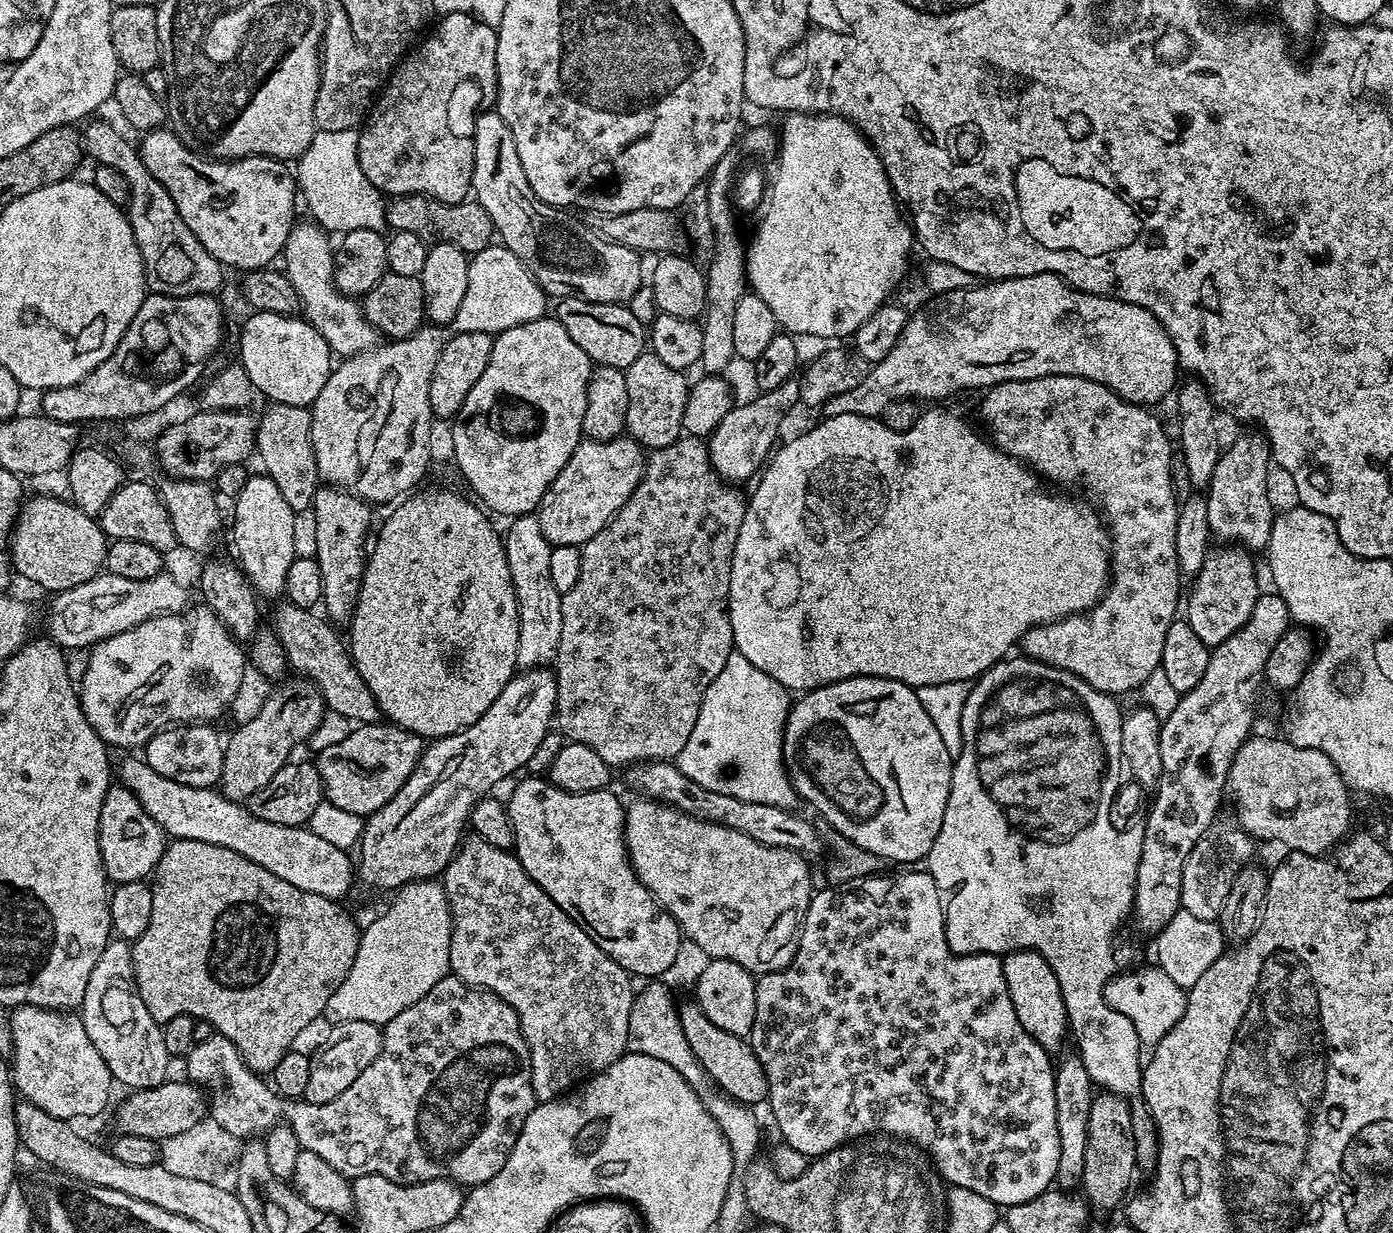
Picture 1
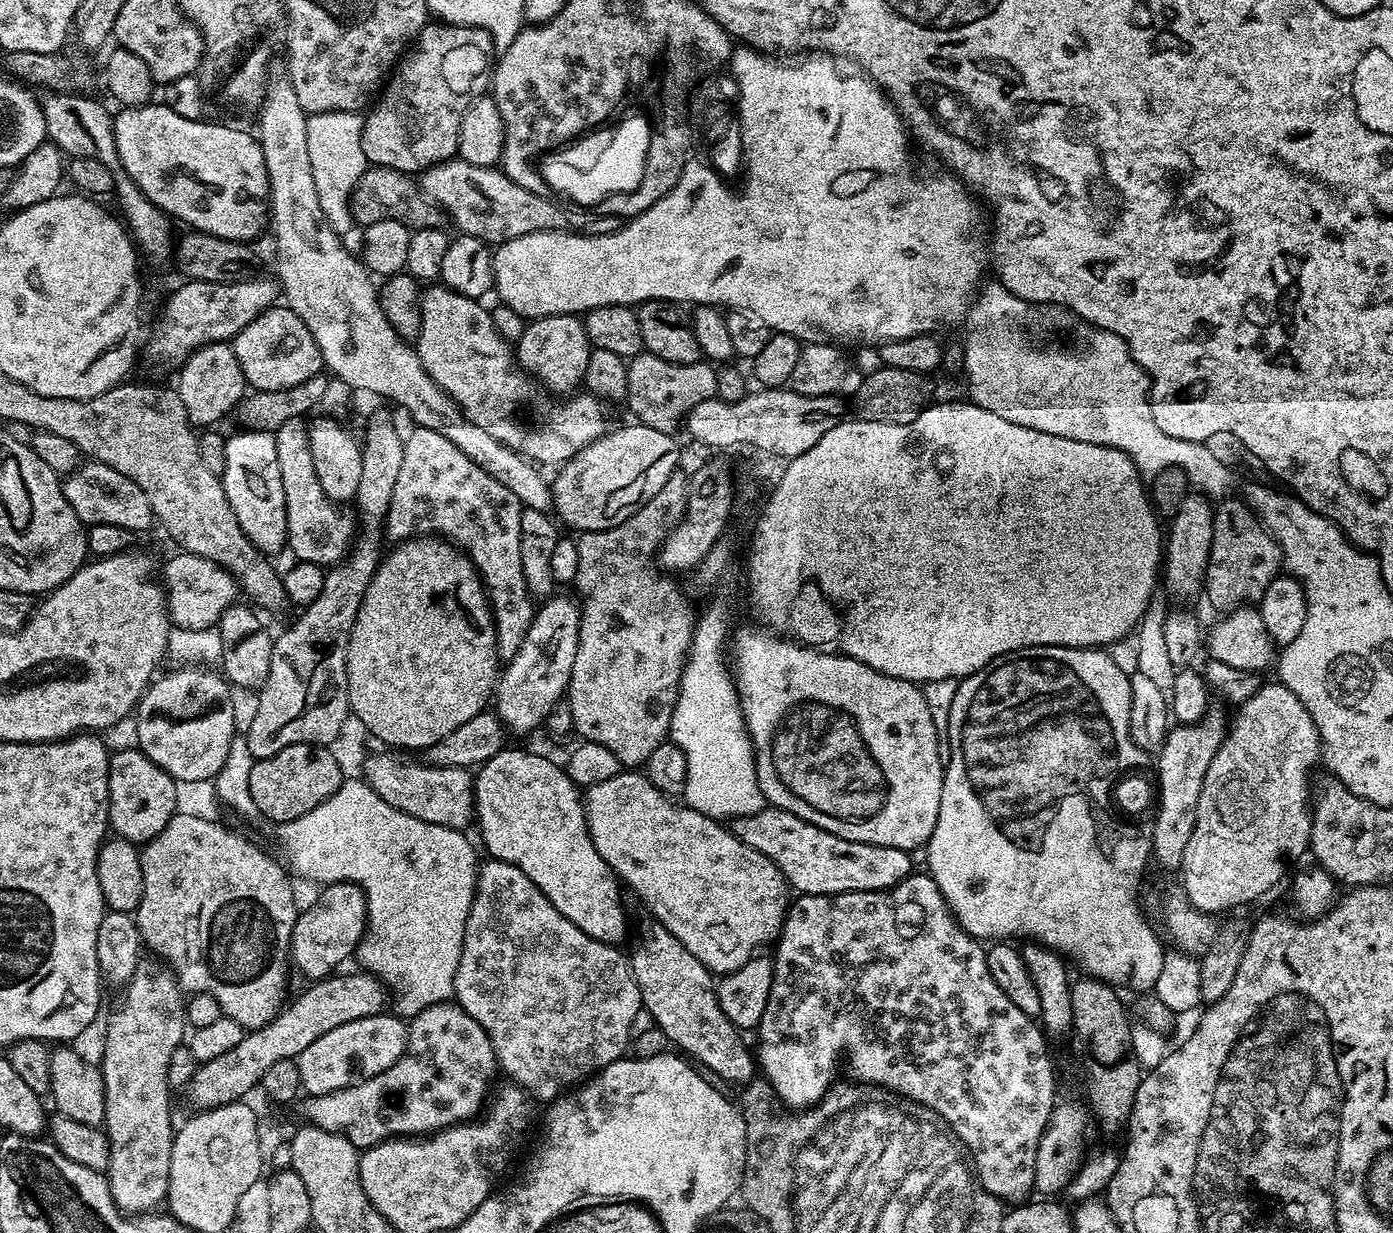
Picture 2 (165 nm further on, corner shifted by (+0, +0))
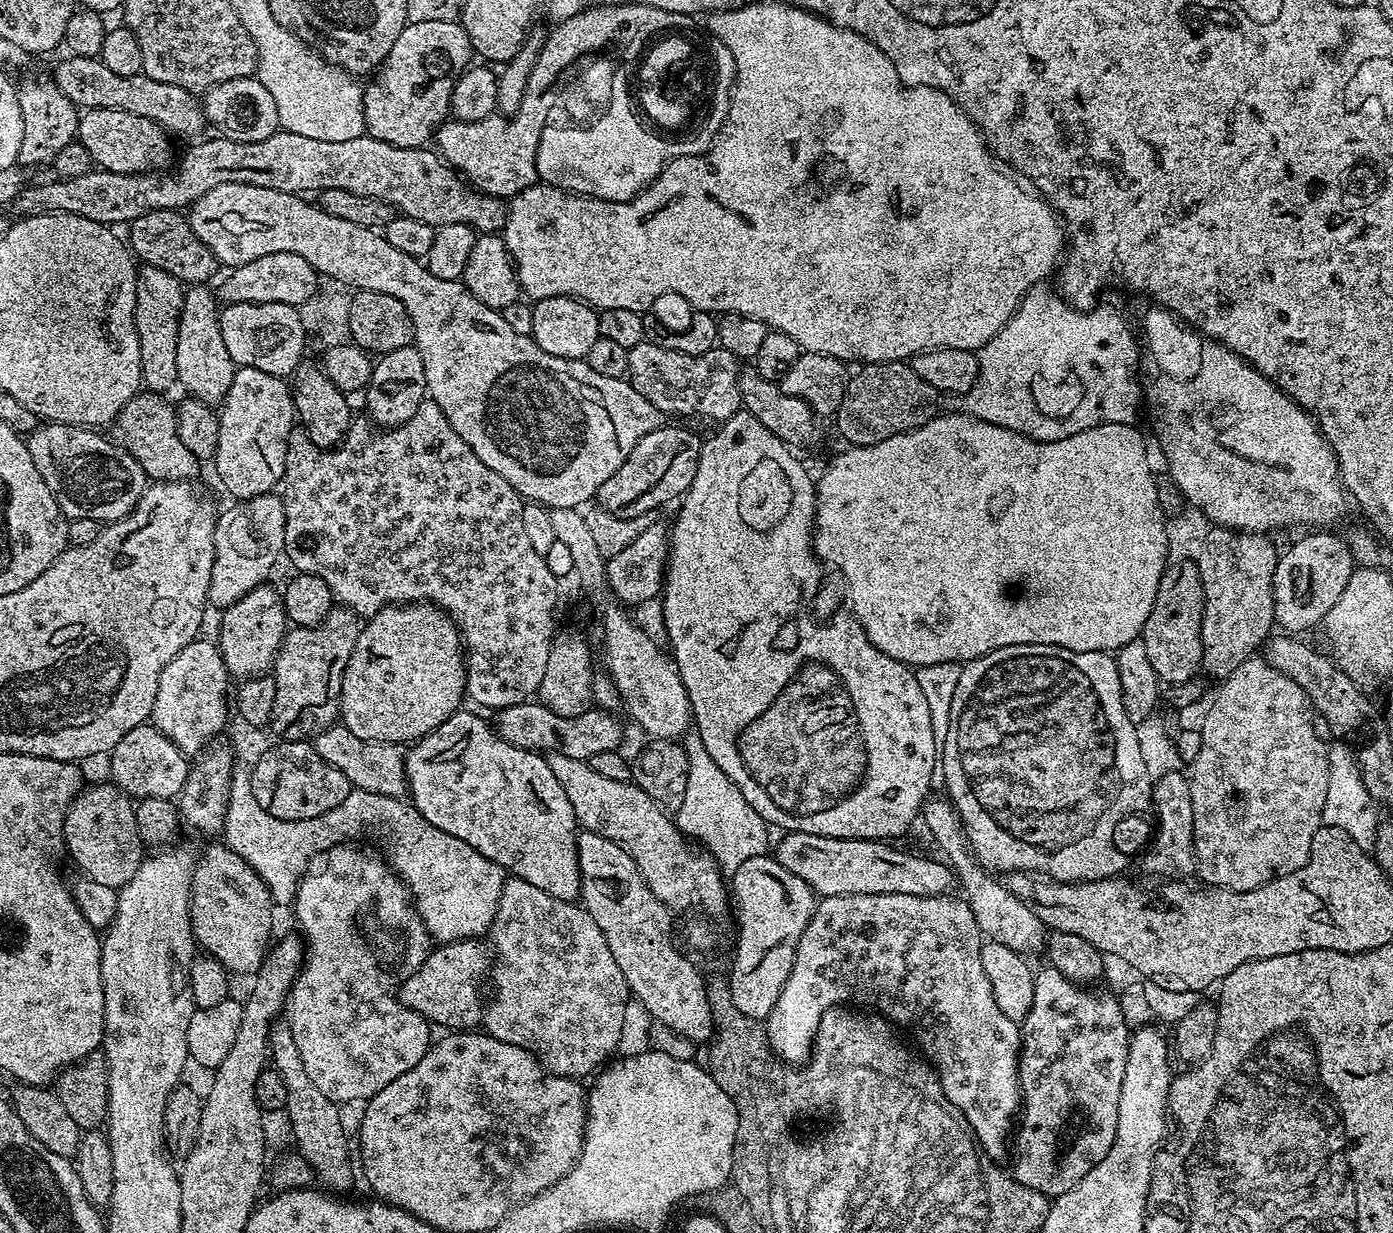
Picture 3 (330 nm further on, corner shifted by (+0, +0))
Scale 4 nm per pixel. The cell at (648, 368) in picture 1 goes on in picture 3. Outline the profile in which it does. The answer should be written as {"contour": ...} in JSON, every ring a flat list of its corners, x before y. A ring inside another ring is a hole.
{"contour":[[645,342,628,349,627,379,662,414,672,416,705,416,708,420,723,422,741,411,738,378,742,368,736,356,722,347,706,354,682,354,662,346]]}

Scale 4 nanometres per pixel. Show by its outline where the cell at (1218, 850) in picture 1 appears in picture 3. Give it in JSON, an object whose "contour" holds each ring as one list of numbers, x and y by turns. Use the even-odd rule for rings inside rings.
{"contour":[[1267,660,1242,662,1219,687,1204,716,1204,725,1198,728,1202,748,1190,764,1196,872,1205,885,1245,892,1306,866,1312,853,1310,842,1322,827,1322,806,1326,806,1329,745,1316,733,1314,709,1302,686,1290,682,1286,674,1278,674]]}

